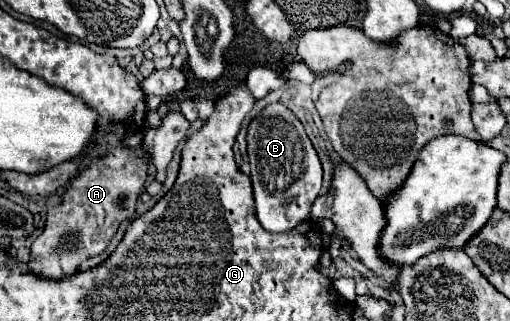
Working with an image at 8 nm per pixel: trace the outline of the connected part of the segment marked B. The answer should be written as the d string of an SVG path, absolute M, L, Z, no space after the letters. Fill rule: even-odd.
M268 104L256 118L252 118L246 142L256 218L262 228L278 234L308 220L312 204L320 194L322 166L302 122L284 104Z

